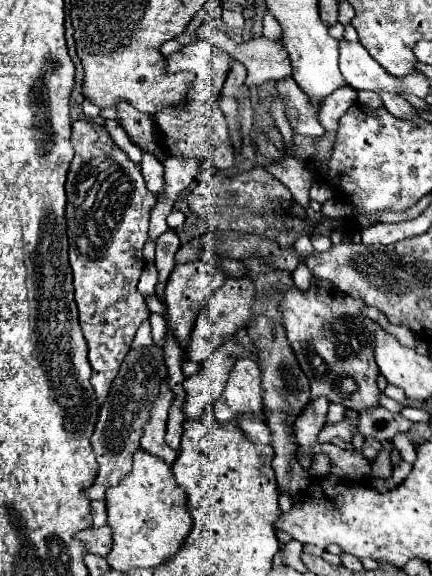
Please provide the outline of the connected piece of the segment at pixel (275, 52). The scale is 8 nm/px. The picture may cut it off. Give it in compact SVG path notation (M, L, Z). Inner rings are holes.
M204 24L204 40L224 50L228 56L240 60L248 70L246 84L250 86L260 86L268 80L282 80L292 72L288 54L282 50L282 44L264 36L236 44L216 26Z

